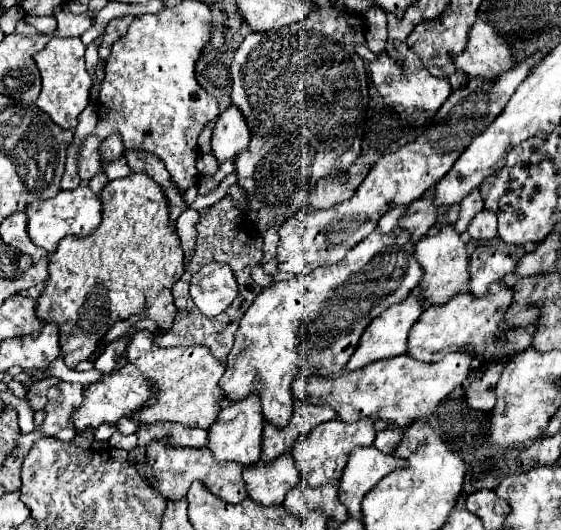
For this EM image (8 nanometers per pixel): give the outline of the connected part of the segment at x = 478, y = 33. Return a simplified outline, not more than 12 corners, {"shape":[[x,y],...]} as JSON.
{"shape":[[477,18],[453,64],[489,80],[509,70],[507,42]]}

